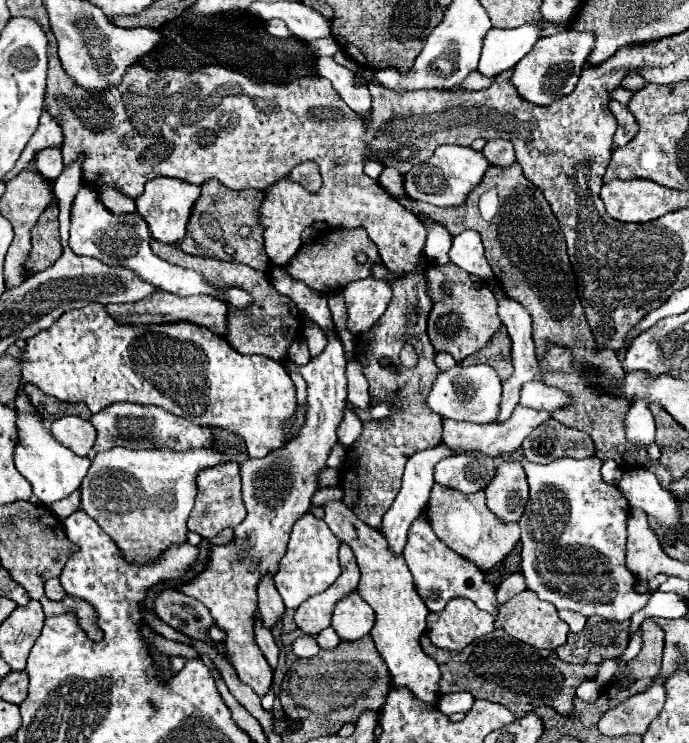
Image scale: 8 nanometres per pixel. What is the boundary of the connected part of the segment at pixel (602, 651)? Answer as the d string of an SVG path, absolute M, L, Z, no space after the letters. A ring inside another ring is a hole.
M590 617L580 633L568 635L568 643L558 647L556 655L566 663L600 663L604 659L620 657L622 651L628 647L628 625L630 621L614 623L614 621L604 621L602 617Z

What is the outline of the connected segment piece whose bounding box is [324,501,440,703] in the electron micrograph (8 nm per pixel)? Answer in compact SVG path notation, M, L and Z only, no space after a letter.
M332 501L324 505L324 511L326 511L324 521L330 527L330 531L340 541L348 543L356 555L358 567L362 571L358 591L368 601L368 605L376 611L376 625L370 635L376 643L378 653L382 655L382 659L386 661L392 673L392 683L408 687L416 697L422 697L422 701L426 703L436 703L440 671L436 661L432 661L432 657L428 657L418 643L426 627L428 609L414 589L412 575L404 563L404 557L392 555L382 533L366 525L362 519L358 519L352 513L352 509L346 507L342 501Z

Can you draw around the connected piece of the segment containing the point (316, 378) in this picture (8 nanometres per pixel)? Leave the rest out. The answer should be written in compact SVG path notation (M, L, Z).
M276 265L270 273L272 285L278 293L290 297L300 313L312 321L316 321L326 333L328 345L326 349L312 357L310 363L298 365L294 361L286 361L284 367L292 373L298 371L300 377L308 385L308 411L306 423L296 437L292 437L284 447L270 451L262 459L246 459L240 465L242 477L242 499L246 505L246 519L234 529L234 539L226 545L210 545L206 567L188 583L176 585L176 589L188 597L198 599L204 607L208 607L214 625L226 633L224 647L226 659L236 669L242 683L250 685L260 697L270 689L272 669L266 663L260 647L254 641L254 621L258 613L258 583L264 575L276 575L280 567L280 559L286 553L290 529L294 521L310 509L310 497L318 491L320 473L326 469L326 459L332 447L338 443L336 429L342 423L342 413L346 407L346 359L342 341L334 329L334 321L330 317L326 295L310 289L306 283L296 281L288 275L288 271Z

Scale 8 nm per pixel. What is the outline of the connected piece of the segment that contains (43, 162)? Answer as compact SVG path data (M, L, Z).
M42 149L36 155L36 167L46 179L54 181L62 173L62 167L64 167L62 153L58 149Z

